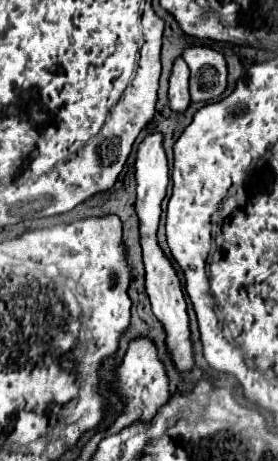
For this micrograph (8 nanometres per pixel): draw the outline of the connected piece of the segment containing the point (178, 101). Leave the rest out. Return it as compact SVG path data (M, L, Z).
M178 57L172 69L170 77L170 109L176 113L184 113L190 105L190 93L188 93L188 79L190 79L190 69L188 65Z

